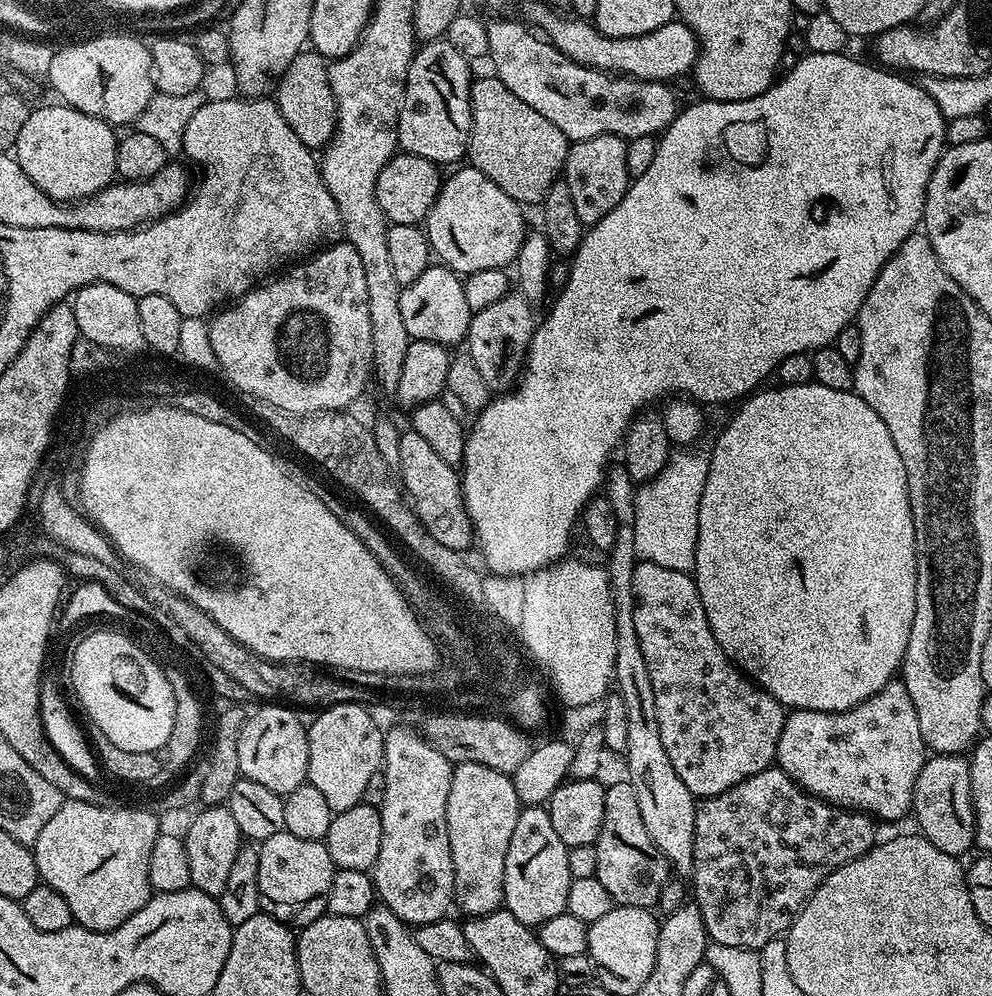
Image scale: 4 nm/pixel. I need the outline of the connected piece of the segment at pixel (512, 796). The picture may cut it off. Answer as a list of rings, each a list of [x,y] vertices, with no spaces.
[[[474,762],[453,767],[446,826],[454,858],[454,900],[465,917],[485,916],[503,905],[506,850],[510,850],[510,837],[514,835],[521,807],[511,776]]]

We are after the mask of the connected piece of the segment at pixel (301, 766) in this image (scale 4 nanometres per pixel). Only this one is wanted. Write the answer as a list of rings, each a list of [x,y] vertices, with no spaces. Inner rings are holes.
[[[272,702],[267,706],[268,708],[260,708],[256,713],[249,715],[247,719],[244,721],[244,725],[242,726],[242,730],[240,731],[240,737],[238,738],[238,766],[240,767],[240,775],[245,780],[249,780],[250,782],[258,782],[261,786],[266,786],[266,790],[274,790],[274,794],[278,794],[279,796],[288,796],[294,790],[298,790],[298,786],[302,786],[306,783],[308,779],[308,729],[306,727],[305,721],[300,721],[298,717],[295,716],[294,713],[291,712],[291,707],[281,706],[279,703]]]

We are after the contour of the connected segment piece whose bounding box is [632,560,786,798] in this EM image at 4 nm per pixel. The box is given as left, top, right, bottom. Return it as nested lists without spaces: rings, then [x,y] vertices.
[[[640,560],[634,570],[632,597],[634,631],[646,657],[646,670],[650,670],[650,686],[654,686],[658,734],[662,734],[662,746],[666,746],[674,774],[686,782],[693,796],[703,798],[722,794],[730,786],[738,786],[738,782],[773,767],[786,709],[766,689],[745,676],[718,646],[718,638],[714,638],[714,630],[706,622],[695,579],[689,573]]]

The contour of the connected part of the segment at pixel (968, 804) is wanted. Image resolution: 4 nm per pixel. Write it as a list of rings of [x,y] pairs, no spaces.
[[[929,755],[918,774],[912,795],[911,815],[916,816],[916,824],[920,827],[917,828],[919,835],[925,836],[930,843],[938,846],[938,850],[957,858],[963,857],[963,852],[973,851],[976,842],[976,807],[972,801],[972,783],[968,765],[969,761],[963,755]]]

